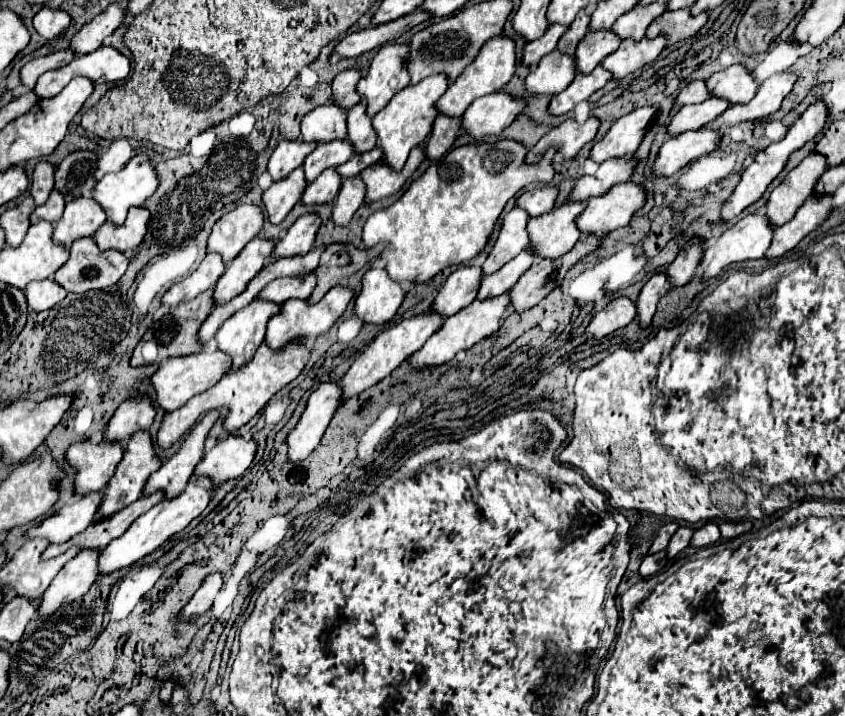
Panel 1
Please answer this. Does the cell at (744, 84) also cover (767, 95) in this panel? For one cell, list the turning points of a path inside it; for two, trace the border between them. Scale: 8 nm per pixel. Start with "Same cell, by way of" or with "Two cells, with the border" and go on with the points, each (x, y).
Two cells, with the border (730, 105), (748, 103), (757, 94), (760, 85)

